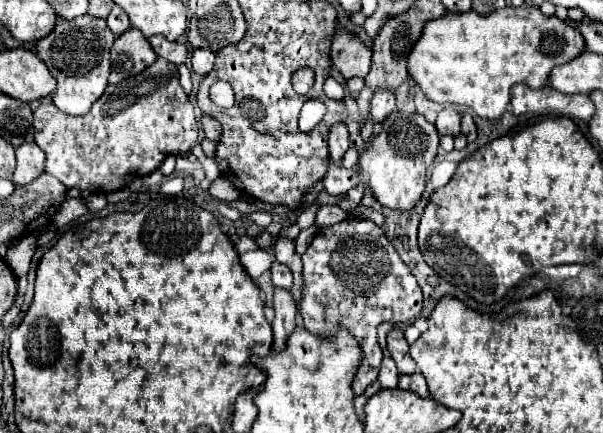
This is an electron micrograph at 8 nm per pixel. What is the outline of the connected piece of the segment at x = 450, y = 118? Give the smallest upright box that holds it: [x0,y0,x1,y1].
[436,108,460,136]

